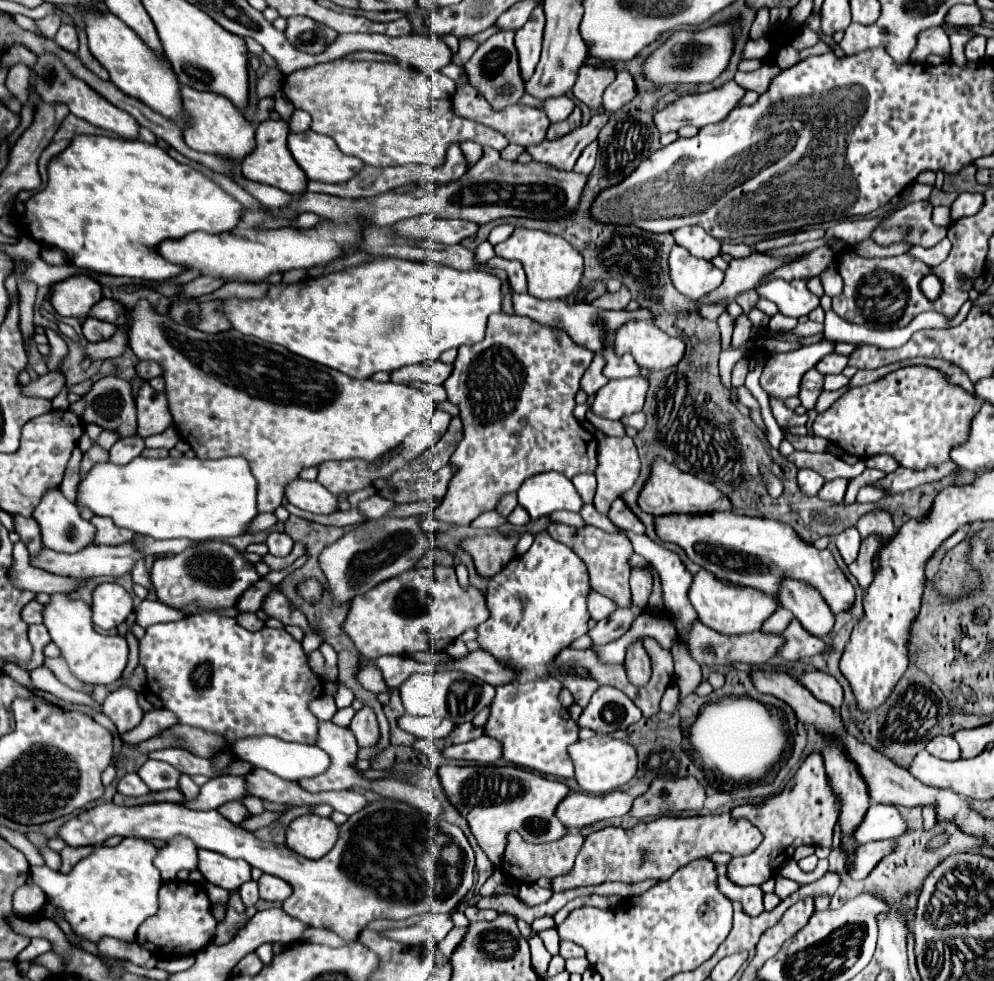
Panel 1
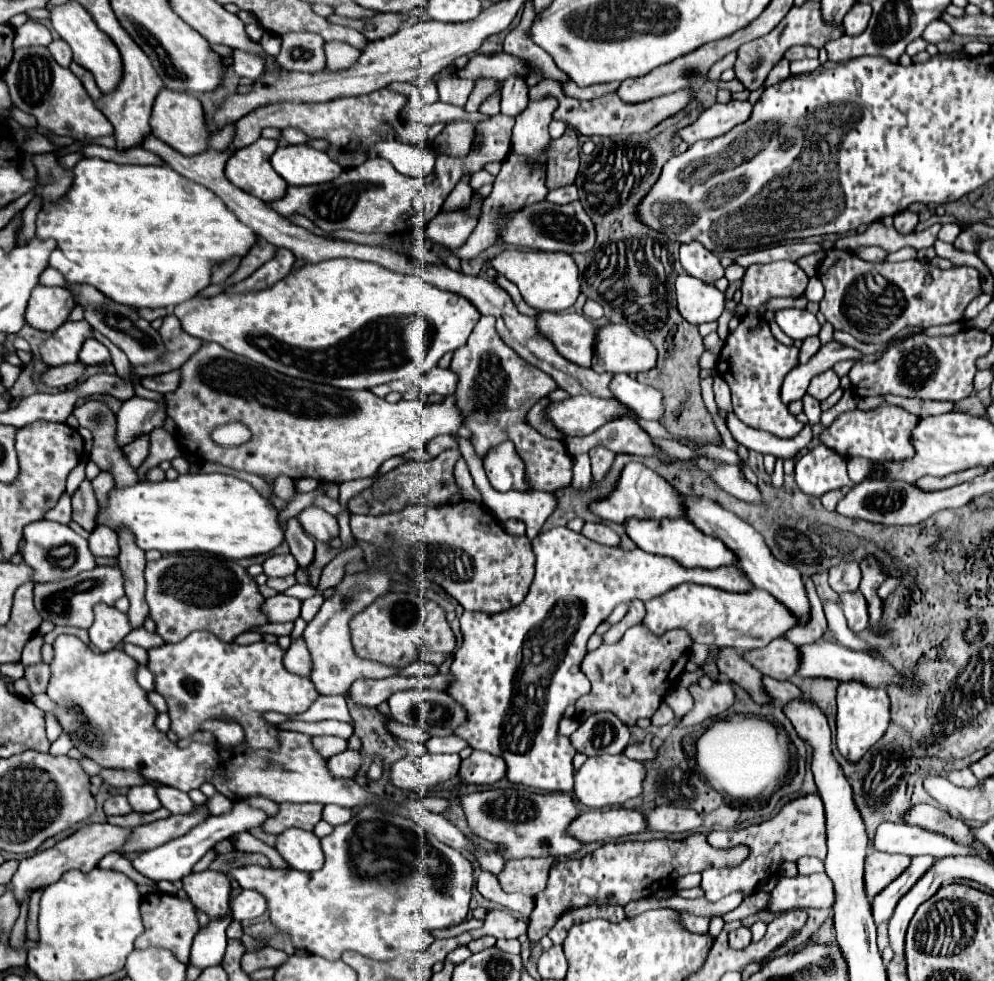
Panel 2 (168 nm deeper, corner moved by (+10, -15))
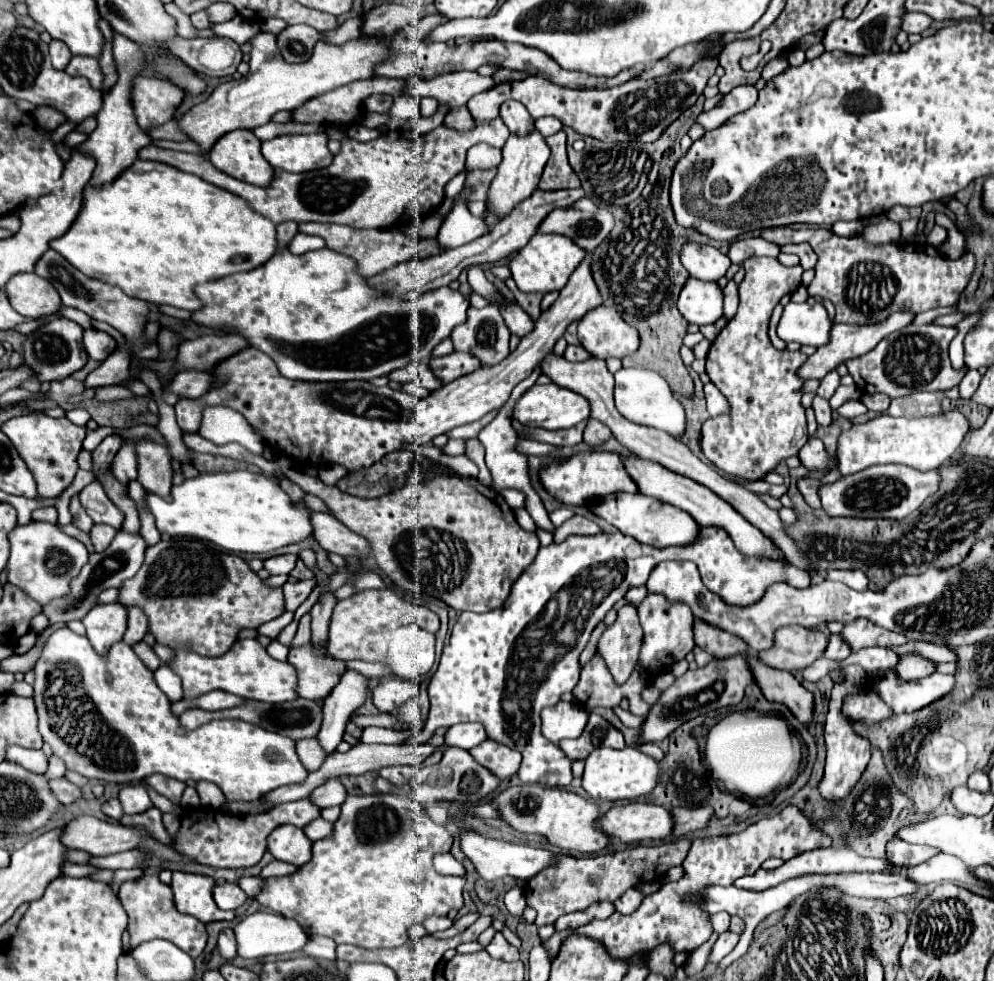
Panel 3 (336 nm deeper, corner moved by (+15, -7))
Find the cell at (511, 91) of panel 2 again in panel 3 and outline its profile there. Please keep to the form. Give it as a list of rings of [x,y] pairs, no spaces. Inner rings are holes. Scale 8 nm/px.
[[[507,101],[501,105],[501,119],[507,125],[509,133],[517,137],[525,137],[535,129],[533,117],[527,113],[527,109],[521,103],[515,101]]]

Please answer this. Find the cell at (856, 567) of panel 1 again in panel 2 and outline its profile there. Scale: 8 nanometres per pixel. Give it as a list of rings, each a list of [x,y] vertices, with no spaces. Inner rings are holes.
[[[848,591],[848,593],[840,593],[842,599],[842,609],[844,615],[848,619],[848,627],[858,633],[868,625],[868,605],[866,599],[860,591]]]

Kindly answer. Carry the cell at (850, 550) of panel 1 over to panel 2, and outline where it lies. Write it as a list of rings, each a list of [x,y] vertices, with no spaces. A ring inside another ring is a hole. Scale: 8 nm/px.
[[[854,561],[838,563],[830,569],[830,587],[838,593],[856,591],[860,585],[860,567]]]

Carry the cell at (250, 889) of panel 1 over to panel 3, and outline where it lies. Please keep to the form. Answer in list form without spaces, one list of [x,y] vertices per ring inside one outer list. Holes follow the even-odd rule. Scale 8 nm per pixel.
[[[231,929],[221,931],[221,935],[217,939],[217,951],[227,963],[231,963],[237,957],[237,943],[235,943],[235,935]]]

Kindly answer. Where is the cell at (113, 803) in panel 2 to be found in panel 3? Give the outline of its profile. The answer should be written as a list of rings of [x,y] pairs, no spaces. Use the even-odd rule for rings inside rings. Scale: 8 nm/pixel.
[[[109,799],[103,803],[103,813],[115,821],[119,821],[123,817],[123,809],[121,809],[121,803],[119,799]]]

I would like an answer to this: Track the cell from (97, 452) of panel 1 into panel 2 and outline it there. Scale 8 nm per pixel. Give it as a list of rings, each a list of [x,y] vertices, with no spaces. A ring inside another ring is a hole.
[[[84,479],[72,495],[72,521],[76,521],[86,531],[92,531],[96,527],[94,523],[96,507],[98,507],[98,501],[92,489],[92,481]]]

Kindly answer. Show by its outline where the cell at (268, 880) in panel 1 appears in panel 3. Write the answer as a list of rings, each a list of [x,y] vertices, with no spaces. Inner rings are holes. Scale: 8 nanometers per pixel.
[[[221,883],[213,887],[213,899],[219,909],[237,909],[247,901],[247,895],[239,885],[235,887],[233,883]]]

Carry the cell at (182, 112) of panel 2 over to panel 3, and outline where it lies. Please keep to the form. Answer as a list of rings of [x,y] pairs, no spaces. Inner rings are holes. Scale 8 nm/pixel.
[[[135,77],[131,105],[141,129],[151,129],[173,119],[175,109],[183,101],[183,91],[157,77]]]

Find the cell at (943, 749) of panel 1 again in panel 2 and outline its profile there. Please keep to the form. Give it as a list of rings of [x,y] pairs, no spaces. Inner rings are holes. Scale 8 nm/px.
[[[954,769],[954,771],[944,771],[942,773],[948,781],[952,781],[954,785],[960,785],[960,787],[972,787],[974,783],[978,783],[978,779],[972,775],[972,771],[970,769],[962,769],[962,771],[958,771],[958,769]]]

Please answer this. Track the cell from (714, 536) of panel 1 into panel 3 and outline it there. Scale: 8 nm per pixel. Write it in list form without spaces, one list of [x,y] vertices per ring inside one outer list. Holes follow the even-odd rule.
[[[613,493],[601,497],[599,501],[589,505],[591,513],[605,519],[609,525],[617,527],[623,535],[637,539],[639,543],[653,547],[669,547],[669,545],[687,545],[691,539],[699,535],[699,525],[681,509],[671,507],[669,503],[661,503],[659,499],[645,497],[641,493]]]

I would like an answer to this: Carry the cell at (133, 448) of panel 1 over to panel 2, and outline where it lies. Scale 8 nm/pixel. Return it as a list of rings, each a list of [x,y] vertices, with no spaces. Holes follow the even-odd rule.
[[[100,471],[100,475],[92,483],[94,483],[94,493],[98,497],[98,503],[102,503],[102,495],[106,495],[110,487],[114,487],[114,477],[110,471]]]

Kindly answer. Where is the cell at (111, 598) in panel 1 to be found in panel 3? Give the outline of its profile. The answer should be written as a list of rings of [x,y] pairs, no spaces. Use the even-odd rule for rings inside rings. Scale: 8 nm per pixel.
[[[119,603],[95,605],[85,617],[83,625],[87,629],[87,639],[99,655],[107,655],[109,647],[123,639],[127,629],[127,609]]]

